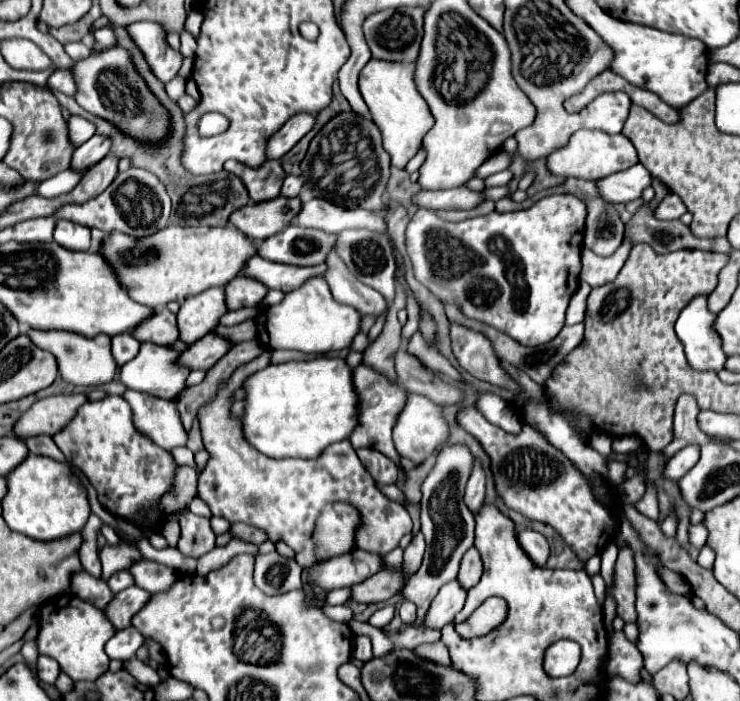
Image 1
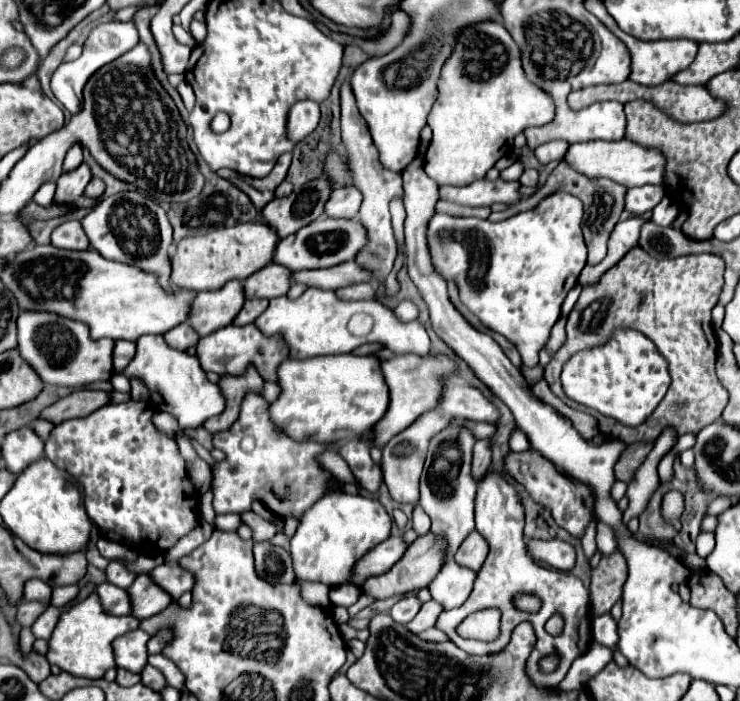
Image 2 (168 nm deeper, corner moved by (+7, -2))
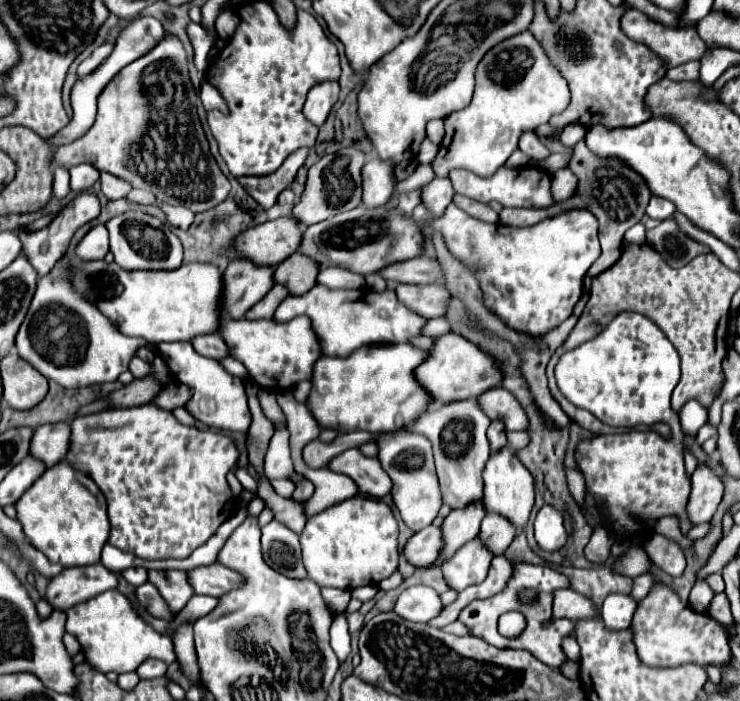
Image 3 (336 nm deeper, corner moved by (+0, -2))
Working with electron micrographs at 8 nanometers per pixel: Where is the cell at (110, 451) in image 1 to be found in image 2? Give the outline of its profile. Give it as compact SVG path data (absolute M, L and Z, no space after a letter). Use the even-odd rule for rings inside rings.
M146 401L112 403L110 407L98 409L98 413L68 419L54 427L46 441L46 457L64 471L70 471L84 487L84 505L98 527L98 531L116 543L128 545L146 555L160 555L174 547L178 539L188 535L200 523L198 491L190 477L188 465L184 463L178 443L174 437L162 433L152 423L154 409Z

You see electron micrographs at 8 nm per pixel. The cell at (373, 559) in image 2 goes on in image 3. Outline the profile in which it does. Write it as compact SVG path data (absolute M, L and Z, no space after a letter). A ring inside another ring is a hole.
M425 527L407 541L407 545L403 549L403 557L413 567L427 567L439 557L441 547L443 547L441 529L439 527Z

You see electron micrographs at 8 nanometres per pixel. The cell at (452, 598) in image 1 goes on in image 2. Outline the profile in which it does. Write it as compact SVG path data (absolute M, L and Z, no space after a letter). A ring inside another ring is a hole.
M450 559L428 585L432 599L438 601L444 609L462 605L472 591L476 575L476 571L470 571L468 567L462 567L454 559Z

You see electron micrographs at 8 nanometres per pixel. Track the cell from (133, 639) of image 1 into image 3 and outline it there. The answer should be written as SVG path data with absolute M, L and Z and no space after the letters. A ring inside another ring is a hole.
M145 659L145 663L141 663L137 667L137 675L141 679L155 679L155 677L163 677L167 671L167 665L157 661L157 659Z

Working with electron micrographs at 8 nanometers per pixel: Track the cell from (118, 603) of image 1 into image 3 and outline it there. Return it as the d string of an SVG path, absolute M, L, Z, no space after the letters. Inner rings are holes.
M149 571L149 583L157 587L157 591L173 613L181 611L193 595L185 571Z

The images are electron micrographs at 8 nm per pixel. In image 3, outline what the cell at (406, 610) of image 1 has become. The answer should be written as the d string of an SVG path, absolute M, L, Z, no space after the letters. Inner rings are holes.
M425 585L405 589L395 603L395 613L415 623L427 623L429 619L437 617L441 609L443 605L439 601L437 591Z

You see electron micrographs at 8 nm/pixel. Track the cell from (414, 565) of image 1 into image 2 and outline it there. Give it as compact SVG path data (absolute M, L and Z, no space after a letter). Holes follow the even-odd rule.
M414 507L414 517L412 517L412 525L414 525L414 531L418 535L424 535L424 531L430 529L430 517L426 515L426 511L422 507Z

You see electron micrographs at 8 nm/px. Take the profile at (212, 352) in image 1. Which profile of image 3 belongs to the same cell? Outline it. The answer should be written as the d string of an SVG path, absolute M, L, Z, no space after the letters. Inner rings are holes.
M295 317L287 323L277 323L273 319L259 319L259 321L227 319L219 325L217 333L225 337L229 355L245 365L249 379L273 391L291 389L299 381L311 379L313 363L321 357L319 341L307 317Z

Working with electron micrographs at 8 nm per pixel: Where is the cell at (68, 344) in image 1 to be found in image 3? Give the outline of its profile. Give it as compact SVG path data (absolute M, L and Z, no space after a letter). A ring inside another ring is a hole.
M55 265L49 275L37 281L35 297L15 339L17 353L61 387L117 381L141 345L147 345L147 341L121 335L93 303L75 293L61 265Z

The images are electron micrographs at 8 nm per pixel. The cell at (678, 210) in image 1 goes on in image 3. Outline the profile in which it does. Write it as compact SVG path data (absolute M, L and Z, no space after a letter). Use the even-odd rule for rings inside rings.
M641 223L633 225L623 237L625 245L635 245L635 243L643 243L643 241L645 241L645 227Z

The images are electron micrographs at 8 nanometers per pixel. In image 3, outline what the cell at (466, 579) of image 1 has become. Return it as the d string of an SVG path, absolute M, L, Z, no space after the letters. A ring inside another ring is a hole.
M485 515L479 535L481 539L485 539L485 543L489 543L489 551L493 551L493 555L497 557L503 555L505 549L511 545L515 537L515 527L501 515Z

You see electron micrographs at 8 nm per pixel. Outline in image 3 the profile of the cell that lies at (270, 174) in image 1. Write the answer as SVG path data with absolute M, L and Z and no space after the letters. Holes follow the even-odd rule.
M297 149L275 173L265 177L239 177L239 183L263 209L269 209L277 203L279 193L293 183L297 169L305 163L305 157L307 149Z

